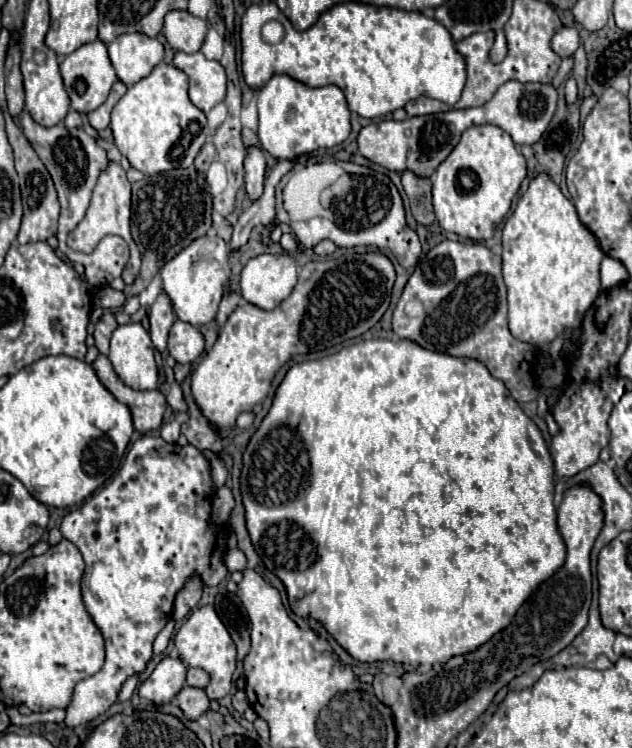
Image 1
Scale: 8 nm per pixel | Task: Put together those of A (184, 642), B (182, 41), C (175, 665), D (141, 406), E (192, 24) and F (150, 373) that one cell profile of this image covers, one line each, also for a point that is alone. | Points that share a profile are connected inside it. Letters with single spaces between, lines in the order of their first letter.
A
B E
C
D
F

